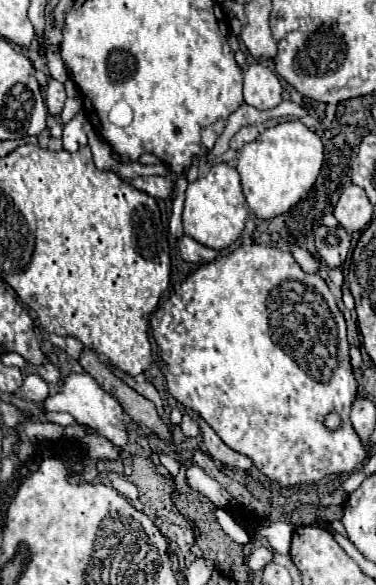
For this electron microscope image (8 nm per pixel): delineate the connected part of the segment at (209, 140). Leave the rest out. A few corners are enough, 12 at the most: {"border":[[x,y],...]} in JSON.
{"border":[[217,121],[203,129],[201,141],[207,151],[213,149],[223,133],[225,121]]}

